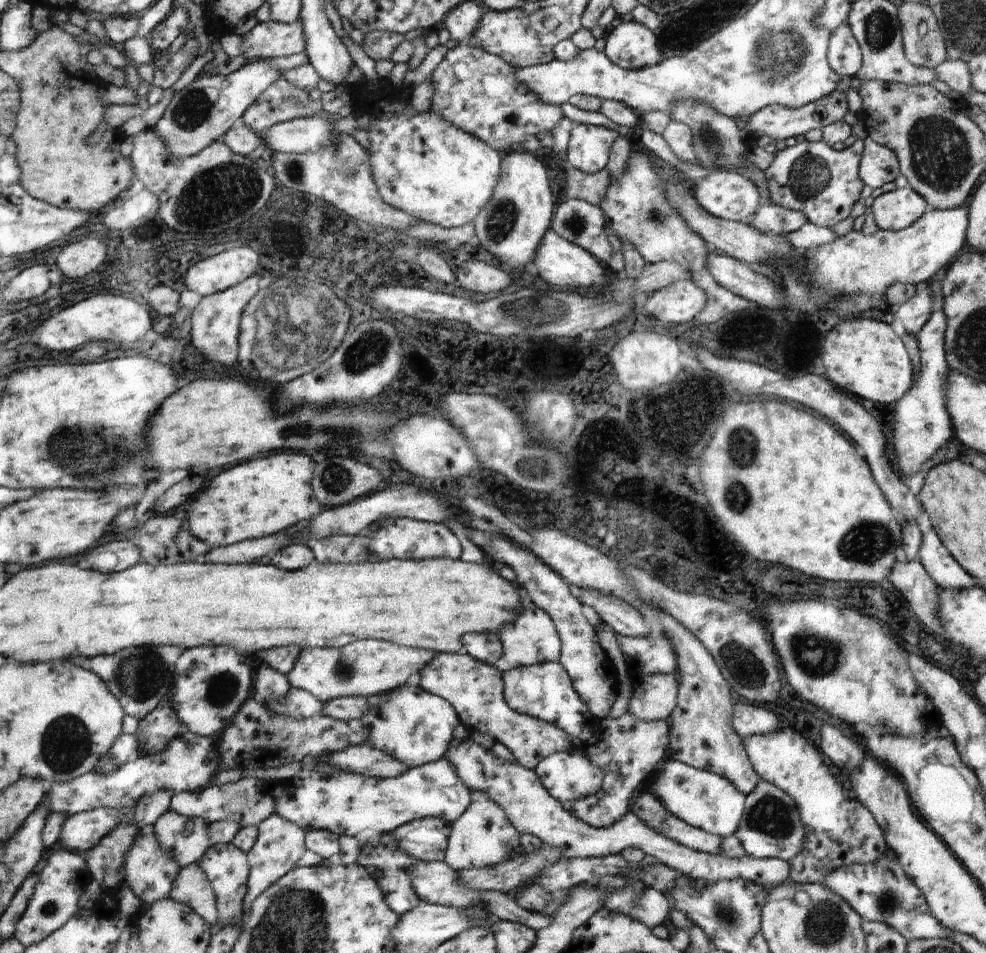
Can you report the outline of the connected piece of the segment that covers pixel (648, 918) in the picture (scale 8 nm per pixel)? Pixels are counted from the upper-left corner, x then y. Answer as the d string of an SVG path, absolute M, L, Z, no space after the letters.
M645 886L639 906L626 915L642 921L646 926L653 929L660 925L670 926L670 911L671 906L667 896L656 888Z

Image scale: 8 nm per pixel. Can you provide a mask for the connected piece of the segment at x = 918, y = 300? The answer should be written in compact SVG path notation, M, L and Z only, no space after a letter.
M928 282L916 285L916 294L902 303L894 313L909 335L917 336L932 312L932 291Z

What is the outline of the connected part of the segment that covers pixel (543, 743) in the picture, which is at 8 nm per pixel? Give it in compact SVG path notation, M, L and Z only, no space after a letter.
M468 652L439 653L434 660L418 672L419 686L450 701L460 722L470 733L483 732L495 737L512 752L515 761L525 769L534 770L547 756L565 751L572 746L571 737L557 726L536 717L516 712L504 696L504 678L494 665L470 656Z

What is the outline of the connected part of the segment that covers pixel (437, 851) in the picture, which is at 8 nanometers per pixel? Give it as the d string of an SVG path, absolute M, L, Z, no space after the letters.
M426 817L395 828L390 834L397 847L418 861L443 861L452 832L446 819Z

